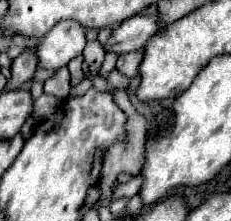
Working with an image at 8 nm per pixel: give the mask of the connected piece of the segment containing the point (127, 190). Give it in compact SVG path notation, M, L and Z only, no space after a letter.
M140 175L133 177L128 183L120 184L113 192L112 197L108 202L112 202L121 197L126 197L128 199L132 198L138 194L140 186L142 185L143 178Z

